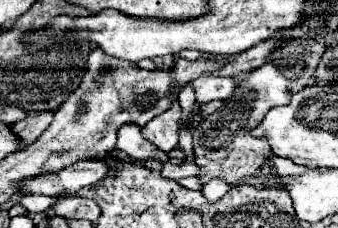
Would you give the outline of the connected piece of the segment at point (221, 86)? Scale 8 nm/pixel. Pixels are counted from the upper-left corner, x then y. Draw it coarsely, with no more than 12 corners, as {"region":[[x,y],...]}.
{"region":[[203,75],[193,91],[199,105],[231,97],[237,83],[227,77]]}

